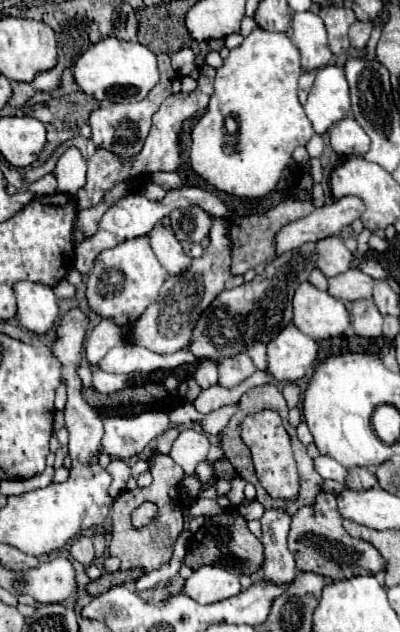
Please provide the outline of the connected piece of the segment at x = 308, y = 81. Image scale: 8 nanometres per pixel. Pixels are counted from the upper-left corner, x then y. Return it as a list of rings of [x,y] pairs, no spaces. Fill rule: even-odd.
[[[311,70],[301,72],[301,78],[299,78],[299,102],[301,104],[307,100],[307,94],[309,94],[311,86],[313,86],[313,80],[315,80],[315,74]]]

